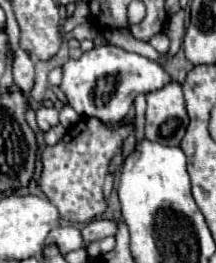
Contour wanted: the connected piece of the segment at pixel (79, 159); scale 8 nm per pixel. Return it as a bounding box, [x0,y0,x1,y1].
[39,118,129,224]

